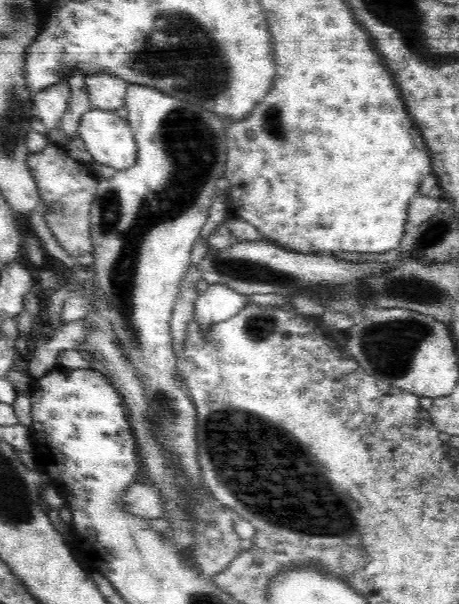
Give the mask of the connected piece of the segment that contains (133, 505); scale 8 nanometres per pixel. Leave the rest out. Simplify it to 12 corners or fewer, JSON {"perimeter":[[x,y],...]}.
{"perimeter":[[132,484],[125,512],[140,518],[162,516],[154,486]]}

